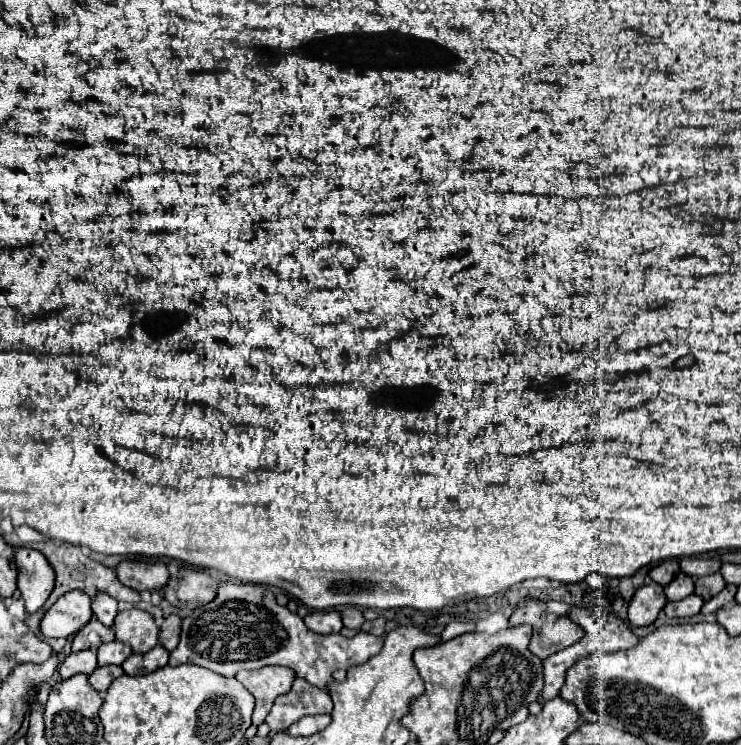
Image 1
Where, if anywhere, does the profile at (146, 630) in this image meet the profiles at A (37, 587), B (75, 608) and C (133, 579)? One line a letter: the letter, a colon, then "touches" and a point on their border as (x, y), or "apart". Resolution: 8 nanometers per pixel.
A: apart
B: apart
C: apart

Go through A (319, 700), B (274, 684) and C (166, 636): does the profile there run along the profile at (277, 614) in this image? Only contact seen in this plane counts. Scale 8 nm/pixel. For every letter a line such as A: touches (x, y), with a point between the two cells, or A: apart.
A: touches (312, 685)
B: touches (268, 665)
C: touches (179, 637)

